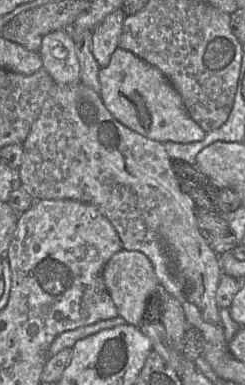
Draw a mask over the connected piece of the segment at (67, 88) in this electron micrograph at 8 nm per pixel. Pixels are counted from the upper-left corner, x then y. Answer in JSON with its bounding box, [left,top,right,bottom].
[18,83,228,350]

